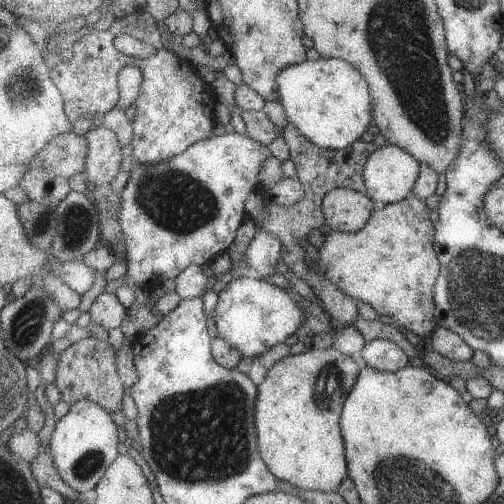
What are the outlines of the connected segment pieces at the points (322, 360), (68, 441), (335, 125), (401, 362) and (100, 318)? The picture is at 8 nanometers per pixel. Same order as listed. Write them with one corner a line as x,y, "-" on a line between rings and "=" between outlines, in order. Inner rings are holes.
309,349
304,354
296,356
287,356
280,361
277,361
265,376
265,380
258,386
258,402
256,412
256,428
259,442
259,451
261,456
265,458
268,468
273,472
273,475
282,481
290,483
295,488
306,489
307,491
338,491
339,486
345,481
345,478
350,477
348,470
348,459
346,458
346,449
344,436
341,431
341,418
344,413
344,405
347,402
347,397
351,394
351,390
357,385
357,380
360,378
361,368
355,364
355,360
351,356
342,354
334,349
=
84,399
71,405
69,412
57,422
49,444
62,480
82,494
95,490
120,456
118,431
105,408
=
319,57
285,68
276,79
281,106
293,124
312,144
323,149
340,150
352,146
372,125
370,89
361,72
342,59
=
388,339
369,342
361,354
365,366
381,371
398,372
409,365
409,356
405,354
405,350
=
104,291
94,300
89,313
93,322
110,332
124,324
128,309
115,294

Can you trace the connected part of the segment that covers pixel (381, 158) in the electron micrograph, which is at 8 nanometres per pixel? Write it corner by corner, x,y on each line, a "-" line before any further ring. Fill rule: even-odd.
396,145
375,150
365,166
368,196
378,205
396,204
408,198
420,178
420,163

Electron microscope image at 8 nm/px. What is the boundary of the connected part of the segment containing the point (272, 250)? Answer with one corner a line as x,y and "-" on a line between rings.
257,230
246,252
248,264
254,274
263,277
274,274
281,250
283,250
281,239
268,231

